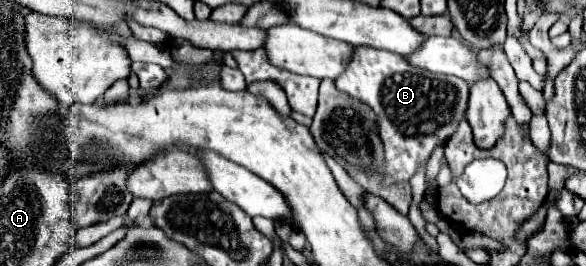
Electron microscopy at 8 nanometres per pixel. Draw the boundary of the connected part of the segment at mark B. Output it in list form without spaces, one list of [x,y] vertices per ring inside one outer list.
[[[356,47],[356,53],[348,65],[348,69],[336,79],[336,87],[350,97],[360,99],[372,111],[376,113],[376,133],[382,141],[384,147],[384,161],[386,161],[386,177],[382,181],[384,187],[410,181],[410,177],[430,159],[434,149],[438,145],[444,145],[448,137],[456,131],[456,125],[466,119],[466,109],[468,109],[468,93],[470,85],[458,77],[452,75],[438,75],[438,73],[428,73],[426,69],[412,67],[404,57],[398,57],[396,53],[386,53],[370,47]]]

